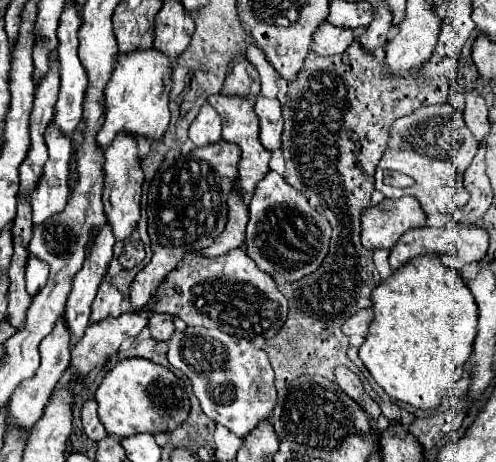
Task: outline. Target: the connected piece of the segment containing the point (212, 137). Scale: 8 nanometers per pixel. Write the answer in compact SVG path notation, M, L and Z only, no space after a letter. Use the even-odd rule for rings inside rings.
M205 104L199 110L199 116L193 120L189 128L189 138L195 144L195 148L221 142L221 118L209 104Z

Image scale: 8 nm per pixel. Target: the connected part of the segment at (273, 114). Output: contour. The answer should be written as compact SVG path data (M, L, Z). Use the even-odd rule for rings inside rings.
M257 96L255 100L255 114L259 116L259 138L267 150L275 150L281 146L281 130L283 130L283 116L279 100L269 100Z

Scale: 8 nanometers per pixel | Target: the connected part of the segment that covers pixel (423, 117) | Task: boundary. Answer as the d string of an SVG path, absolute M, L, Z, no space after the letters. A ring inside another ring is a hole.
M451 104L425 106L405 118L399 118L393 124L389 136L389 148L385 150L377 166L375 188L381 190L387 198L401 198L401 196L417 198L431 224L435 222L435 214L457 212L469 200L469 194L463 188L463 174L469 162L473 160L475 152L477 152L477 140L473 138L473 134L469 134L469 128L465 126L463 120L463 112L455 110ZM385 168L409 174L415 180L415 184L411 188L387 190L387 186L383 184Z

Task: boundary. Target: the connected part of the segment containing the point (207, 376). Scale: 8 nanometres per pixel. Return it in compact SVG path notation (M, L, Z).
M189 326L185 332L175 332L169 340L167 360L191 380L203 412L239 438L245 438L259 422L267 422L277 406L275 378L267 354L243 338L213 328Z

